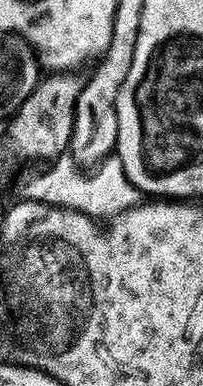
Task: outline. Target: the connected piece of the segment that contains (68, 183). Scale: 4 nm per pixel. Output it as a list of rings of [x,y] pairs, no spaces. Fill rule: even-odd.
[[[69,157],[52,160],[48,166],[38,171],[41,172],[31,176],[25,183],[23,195],[26,199],[50,203],[56,207],[66,207],[98,221],[108,221],[127,208],[138,206],[139,193],[135,185],[127,181],[127,173],[123,173],[123,165],[115,157],[104,159],[88,173]]]

